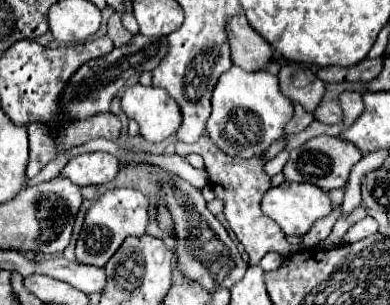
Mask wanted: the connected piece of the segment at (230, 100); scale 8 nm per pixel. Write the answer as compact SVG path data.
M232 65L212 93L212 115L206 121L206 135L230 157L260 157L274 141L284 137L284 127L292 117L292 101L278 89L278 77L268 69L250 73Z

